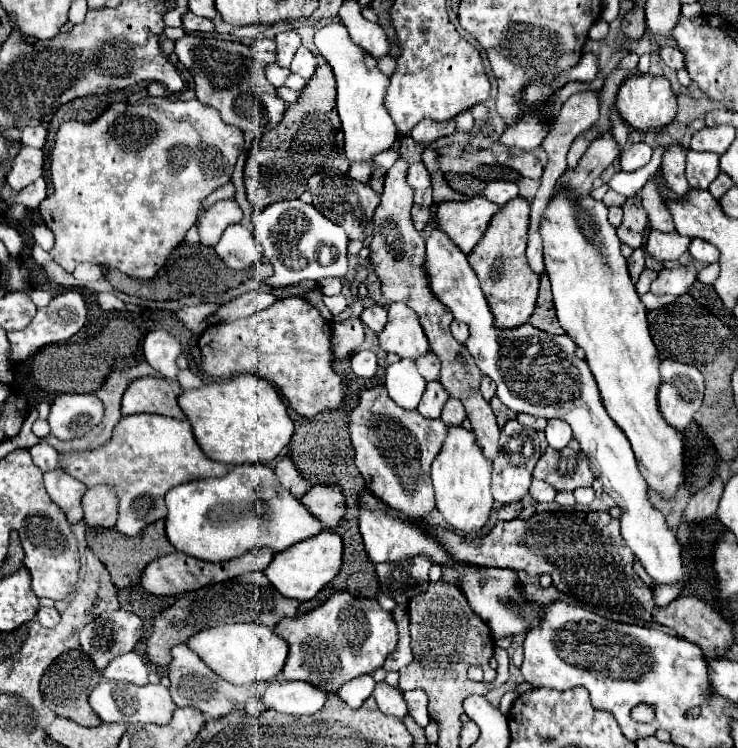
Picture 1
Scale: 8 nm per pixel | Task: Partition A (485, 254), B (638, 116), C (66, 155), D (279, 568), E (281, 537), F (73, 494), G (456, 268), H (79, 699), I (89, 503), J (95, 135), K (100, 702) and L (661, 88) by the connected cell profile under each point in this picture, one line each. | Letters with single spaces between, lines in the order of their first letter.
A
B L
C J
D
E
F
G
H
I
K

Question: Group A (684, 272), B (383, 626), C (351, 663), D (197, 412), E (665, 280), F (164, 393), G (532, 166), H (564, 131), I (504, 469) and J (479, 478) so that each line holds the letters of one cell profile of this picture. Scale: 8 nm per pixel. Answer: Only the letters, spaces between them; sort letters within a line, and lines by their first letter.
A E
B C
D
F
G
H
I
J

